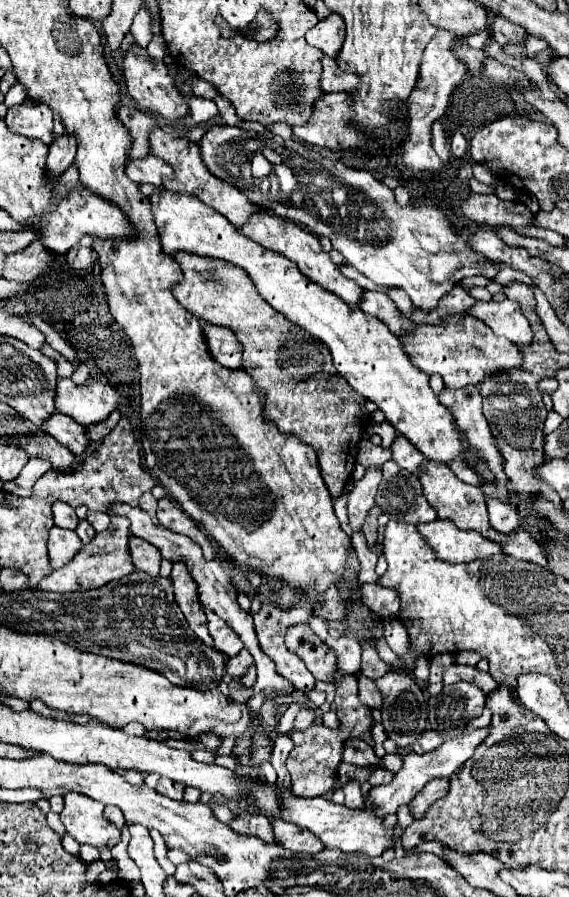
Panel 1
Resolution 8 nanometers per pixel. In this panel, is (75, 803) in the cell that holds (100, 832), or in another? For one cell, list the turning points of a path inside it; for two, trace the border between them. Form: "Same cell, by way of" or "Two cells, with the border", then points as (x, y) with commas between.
Same cell, by way of (88, 818)

